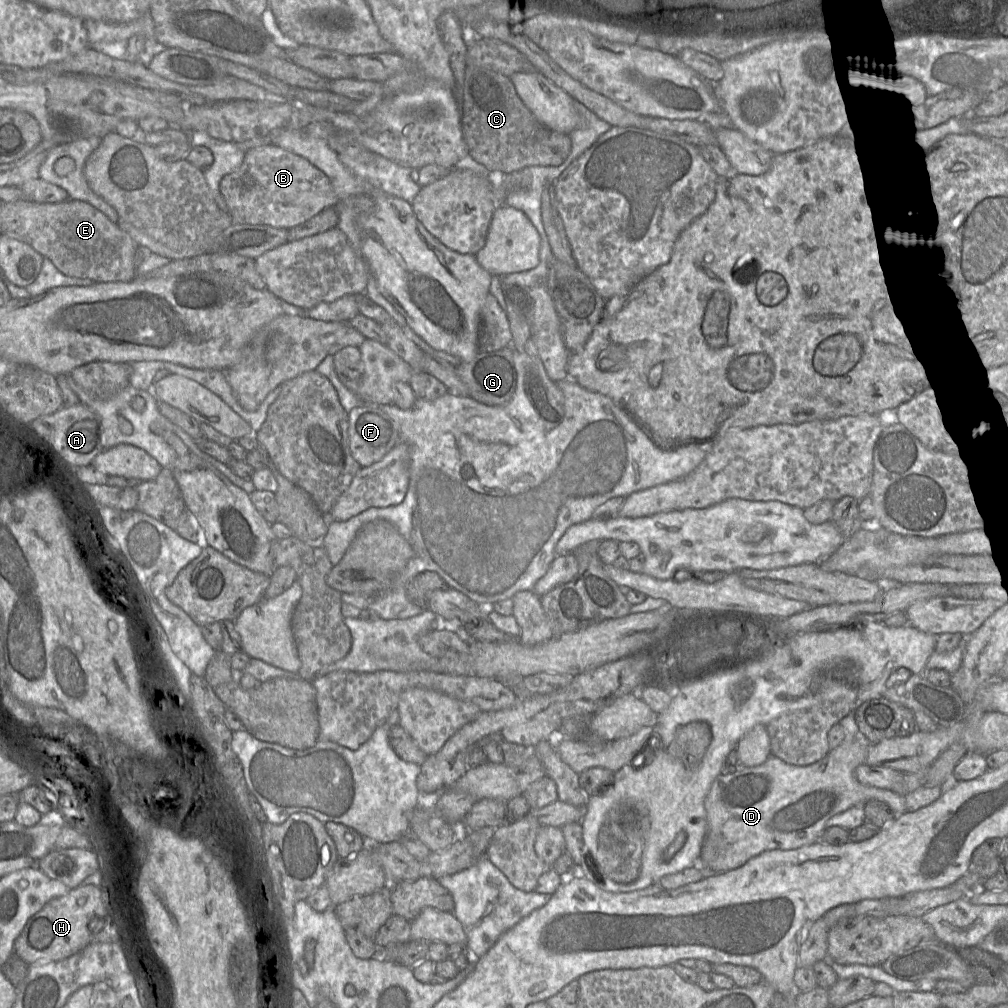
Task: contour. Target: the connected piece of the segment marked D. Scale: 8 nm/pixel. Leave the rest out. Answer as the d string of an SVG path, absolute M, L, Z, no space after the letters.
M861 735L853 739L852 741L845 741L843 744L831 749L825 757L817 762L809 765L798 766L786 763L780 758L770 755L765 762L758 766L748 767L741 765L741 769L734 773L721 773L713 781L709 793L705 798L705 810L707 813L707 834L701 847L700 865L706 868L708 872L723 872L731 869L735 869L749 859L767 851L767 850L791 850L800 848L802 846L814 843L821 839L821 835L825 830L826 822L834 815L841 813L848 808L855 805L863 805L864 803L876 799L888 803L896 812L896 817L906 812L905 796L902 796L890 789L878 788L862 784L855 777L855 769L865 762L868 748L870 743Z

